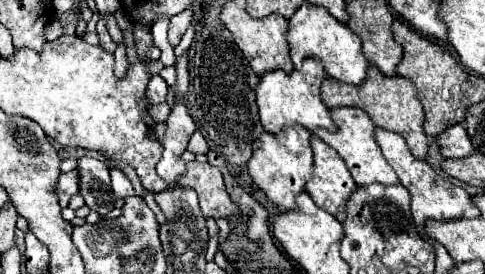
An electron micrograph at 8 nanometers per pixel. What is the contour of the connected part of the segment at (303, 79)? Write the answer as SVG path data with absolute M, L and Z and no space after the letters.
M316 57L304 61L302 69L294 69L292 73L284 73L284 71L264 73L256 87L256 103L258 103L258 115L262 127L268 133L278 133L278 127L286 127L288 123L300 123L310 133L314 133L316 127L336 131L328 107L320 99L320 85L324 77L326 77L324 67L320 65L320 61L316 61Z

